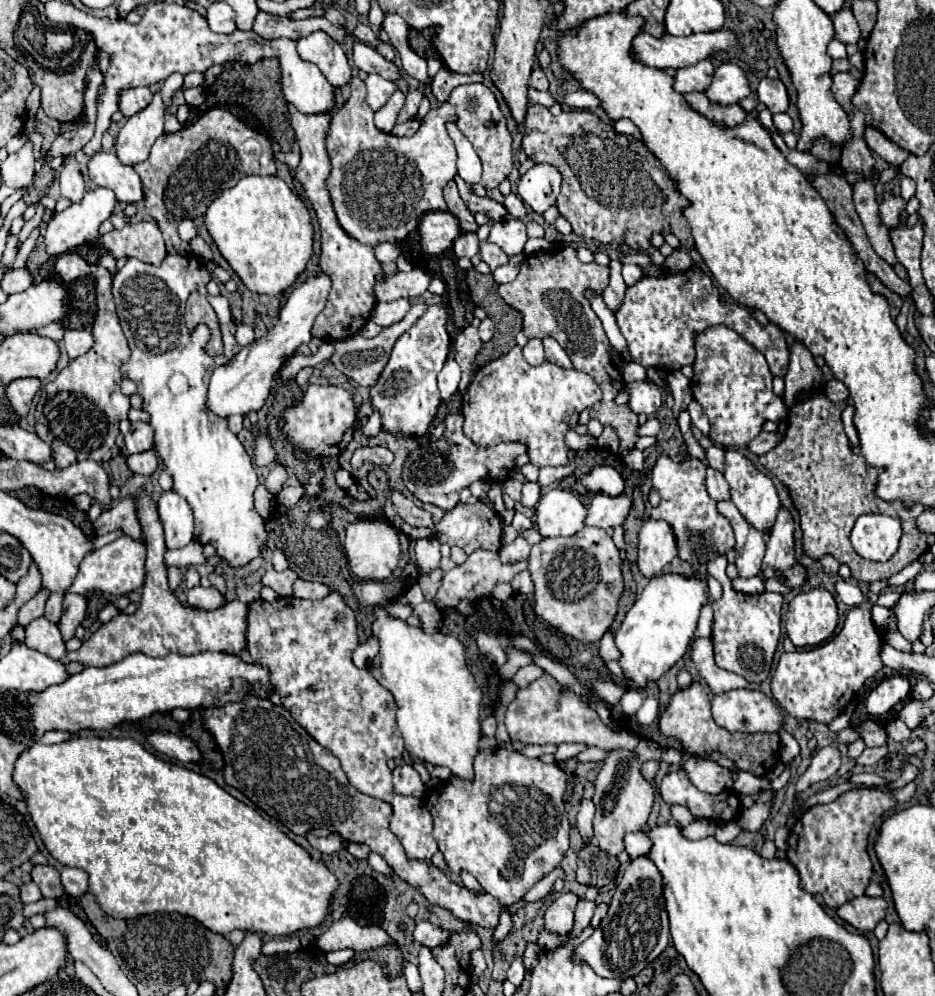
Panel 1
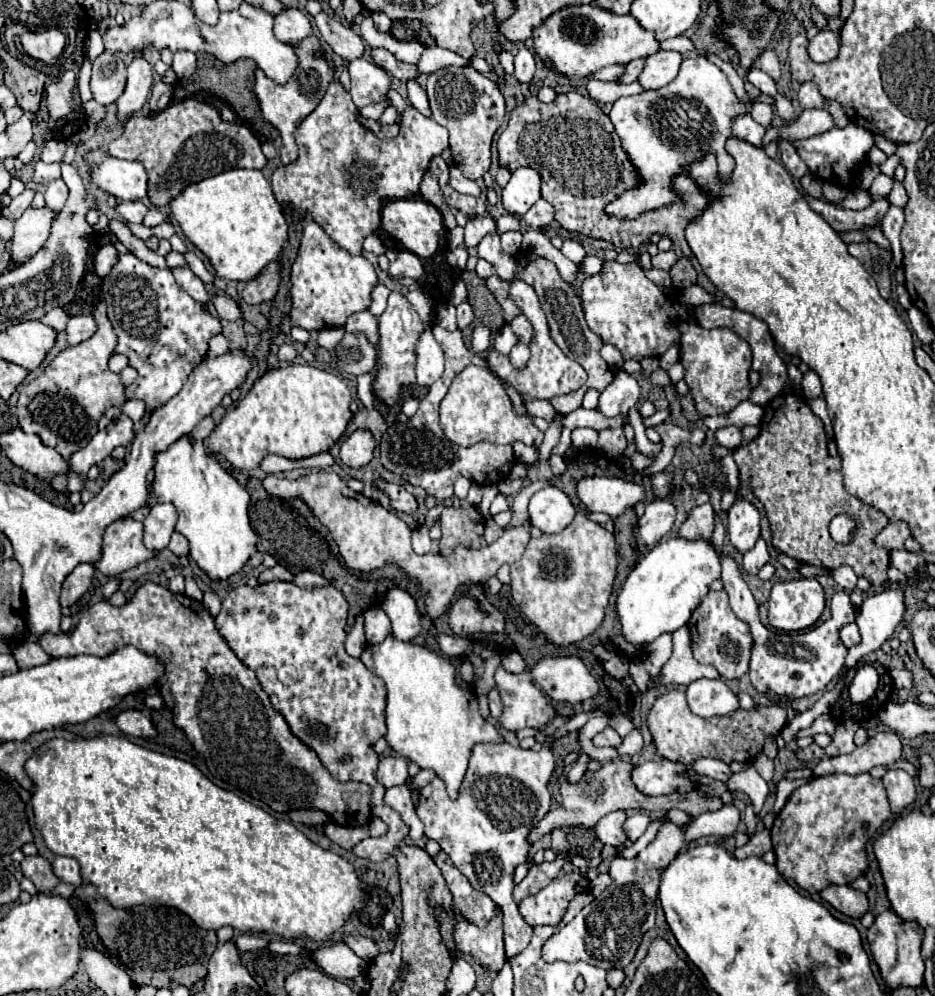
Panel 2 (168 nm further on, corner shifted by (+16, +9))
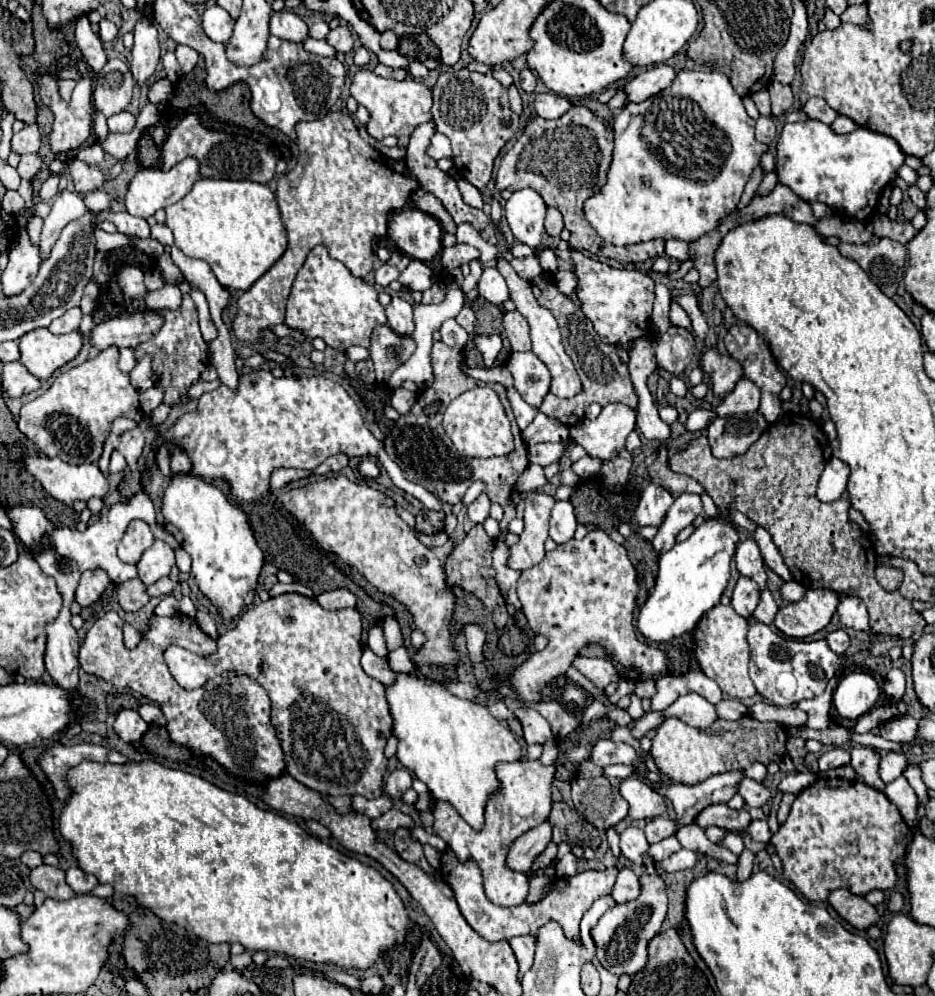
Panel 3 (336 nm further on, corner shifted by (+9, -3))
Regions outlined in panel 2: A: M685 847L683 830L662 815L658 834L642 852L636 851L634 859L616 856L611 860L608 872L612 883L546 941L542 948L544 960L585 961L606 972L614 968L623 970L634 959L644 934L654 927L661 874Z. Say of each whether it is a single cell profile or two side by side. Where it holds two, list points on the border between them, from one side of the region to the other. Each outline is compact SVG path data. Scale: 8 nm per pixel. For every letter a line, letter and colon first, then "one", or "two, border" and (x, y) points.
A: one

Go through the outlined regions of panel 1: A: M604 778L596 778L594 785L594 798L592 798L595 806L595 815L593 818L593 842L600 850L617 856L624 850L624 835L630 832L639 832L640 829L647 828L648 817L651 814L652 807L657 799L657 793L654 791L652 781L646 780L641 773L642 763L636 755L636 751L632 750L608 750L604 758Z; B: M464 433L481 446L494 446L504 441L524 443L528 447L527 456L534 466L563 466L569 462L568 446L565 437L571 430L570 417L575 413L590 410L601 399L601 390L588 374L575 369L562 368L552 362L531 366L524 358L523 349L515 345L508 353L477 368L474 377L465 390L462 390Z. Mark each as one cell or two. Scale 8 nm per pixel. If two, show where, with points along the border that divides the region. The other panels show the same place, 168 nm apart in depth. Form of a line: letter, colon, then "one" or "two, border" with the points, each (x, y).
A: one
B: one

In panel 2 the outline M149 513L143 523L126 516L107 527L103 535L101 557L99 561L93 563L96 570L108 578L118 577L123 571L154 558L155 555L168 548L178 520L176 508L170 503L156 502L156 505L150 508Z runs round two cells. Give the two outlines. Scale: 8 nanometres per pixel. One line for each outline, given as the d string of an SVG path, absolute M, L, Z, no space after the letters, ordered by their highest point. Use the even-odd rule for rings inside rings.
M156 502L143 521L143 542L146 549L161 553L168 548L171 536L175 533L178 512L170 503Z
M126 516L114 521L103 535L101 557L94 567L109 577L118 577L144 561L154 558L155 551L146 549L141 521Z

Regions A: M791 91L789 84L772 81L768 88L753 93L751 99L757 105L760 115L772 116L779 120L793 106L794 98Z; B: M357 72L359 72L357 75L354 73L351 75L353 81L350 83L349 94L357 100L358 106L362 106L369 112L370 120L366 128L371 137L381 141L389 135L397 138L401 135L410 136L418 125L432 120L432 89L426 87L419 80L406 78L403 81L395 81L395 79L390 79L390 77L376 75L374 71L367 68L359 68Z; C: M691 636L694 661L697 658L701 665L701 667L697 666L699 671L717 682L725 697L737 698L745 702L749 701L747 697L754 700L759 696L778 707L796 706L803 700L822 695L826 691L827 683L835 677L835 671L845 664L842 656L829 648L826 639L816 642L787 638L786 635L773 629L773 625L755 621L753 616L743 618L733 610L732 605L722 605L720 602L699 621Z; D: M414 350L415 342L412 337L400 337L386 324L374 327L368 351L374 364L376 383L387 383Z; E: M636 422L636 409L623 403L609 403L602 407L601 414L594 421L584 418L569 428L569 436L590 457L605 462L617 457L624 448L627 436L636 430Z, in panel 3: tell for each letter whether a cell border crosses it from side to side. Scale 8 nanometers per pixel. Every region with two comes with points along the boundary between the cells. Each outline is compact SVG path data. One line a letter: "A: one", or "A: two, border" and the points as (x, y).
A: two, border (768, 88), (767, 92), (772, 115)
B: one
C: two, border (746, 618), (747, 631), (745, 637), (749, 646), (747, 672), (759, 695)
D: one
E: one

